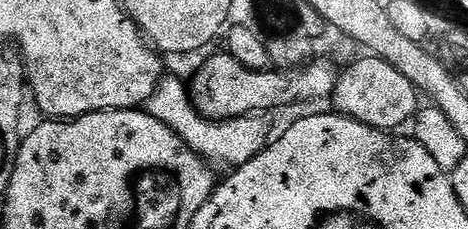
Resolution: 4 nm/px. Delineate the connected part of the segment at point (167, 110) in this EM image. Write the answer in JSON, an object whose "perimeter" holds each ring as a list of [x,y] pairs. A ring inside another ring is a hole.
{"perimeter":[[[164,77],[144,105],[152,117],[164,121],[184,142],[211,164],[230,163],[231,168],[252,161],[271,142],[270,127],[261,114],[241,115],[235,119],[208,119],[194,105],[191,92],[178,79]]]}

